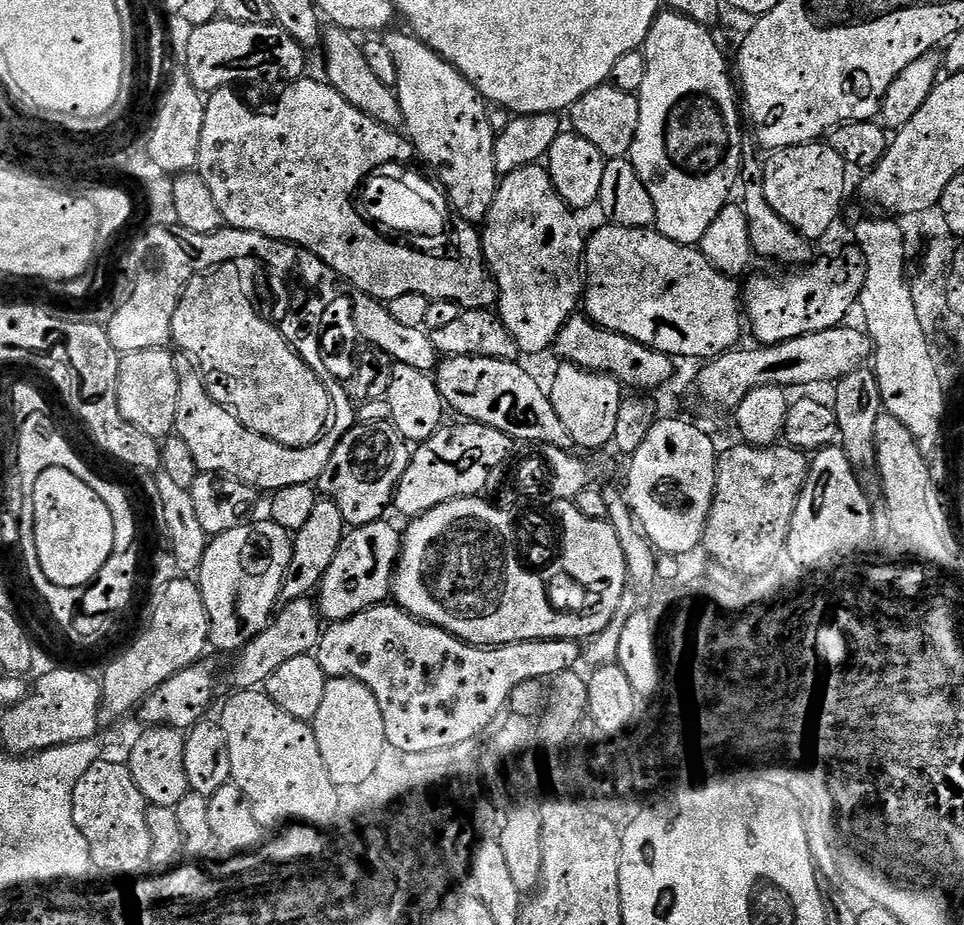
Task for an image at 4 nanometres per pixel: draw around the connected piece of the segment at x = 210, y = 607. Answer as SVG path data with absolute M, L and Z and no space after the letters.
M264 518L257 524L245 522L234 530L223 532L221 536L209 539L208 549L198 566L198 583L208 611L210 625L210 644L220 652L239 653L272 622L272 617L281 603L280 592L284 580L288 577L288 568L292 565L293 537L270 518Z

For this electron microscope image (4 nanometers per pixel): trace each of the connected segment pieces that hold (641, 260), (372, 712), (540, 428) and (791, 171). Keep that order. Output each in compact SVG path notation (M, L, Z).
M611 222L605 225L587 237L584 250L587 315L595 323L673 358L715 358L741 343L740 288L729 273L720 271L699 247L674 242L655 227L627 228Z
M351 676L329 679L322 706L311 726L318 738L322 758L332 771L332 779L337 785L357 785L361 779L357 774L367 773L379 762L384 748L389 747L380 700L368 685Z
M450 356L439 361L434 372L436 384L449 409L461 412L463 419L490 424L515 441L537 440L537 445L553 444L573 447L572 434L563 424L552 397L516 360L499 360L489 356Z
M828 142L799 144L771 153L763 165L764 197L787 224L805 240L815 242L836 224L848 196L850 166Z

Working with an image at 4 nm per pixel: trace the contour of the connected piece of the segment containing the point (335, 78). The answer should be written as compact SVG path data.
M336 30L333 36L325 35L322 40L324 48L324 64L328 67L327 83L338 89L354 107L362 110L366 115L381 120L389 126L400 126L404 123L404 115L400 109L400 99L389 85L374 74L370 62L366 62L363 43L351 31Z

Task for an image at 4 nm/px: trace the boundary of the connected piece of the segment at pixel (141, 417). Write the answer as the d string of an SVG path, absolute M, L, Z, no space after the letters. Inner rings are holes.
M167 347L125 353L120 359L118 380L119 411L128 422L150 437L164 440L175 429L180 415L180 376L173 354Z

